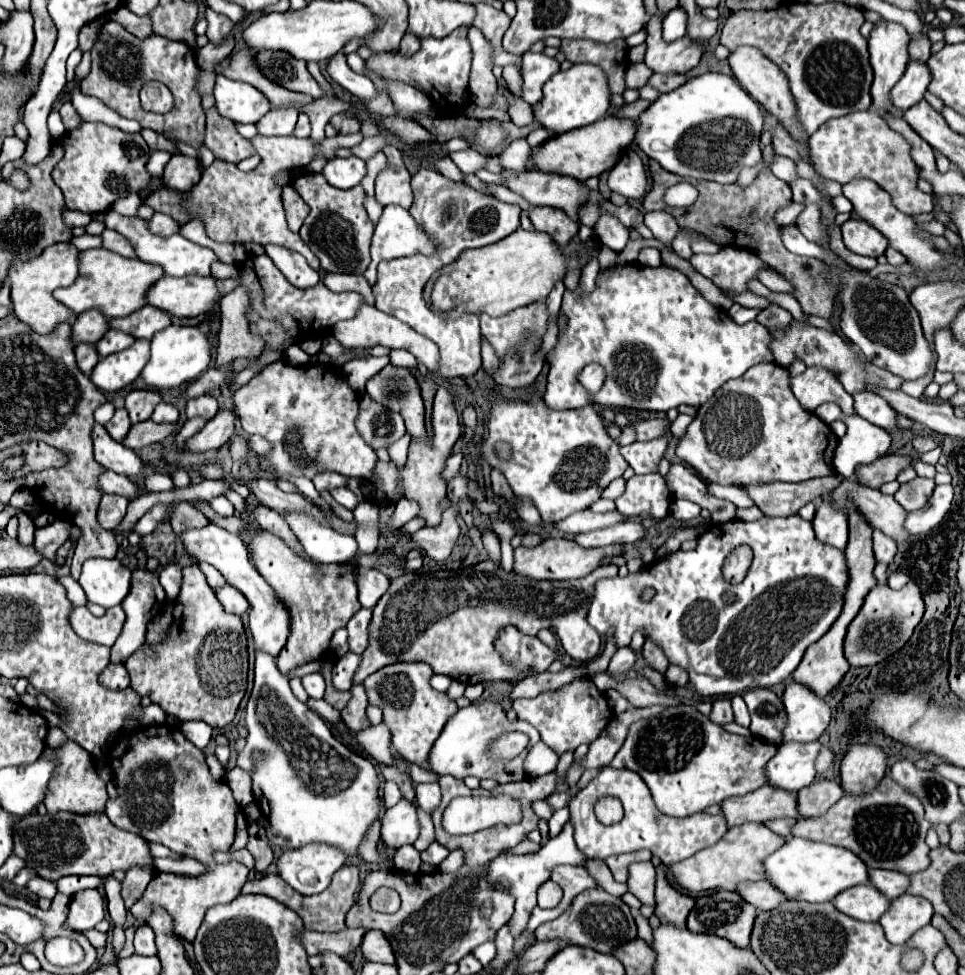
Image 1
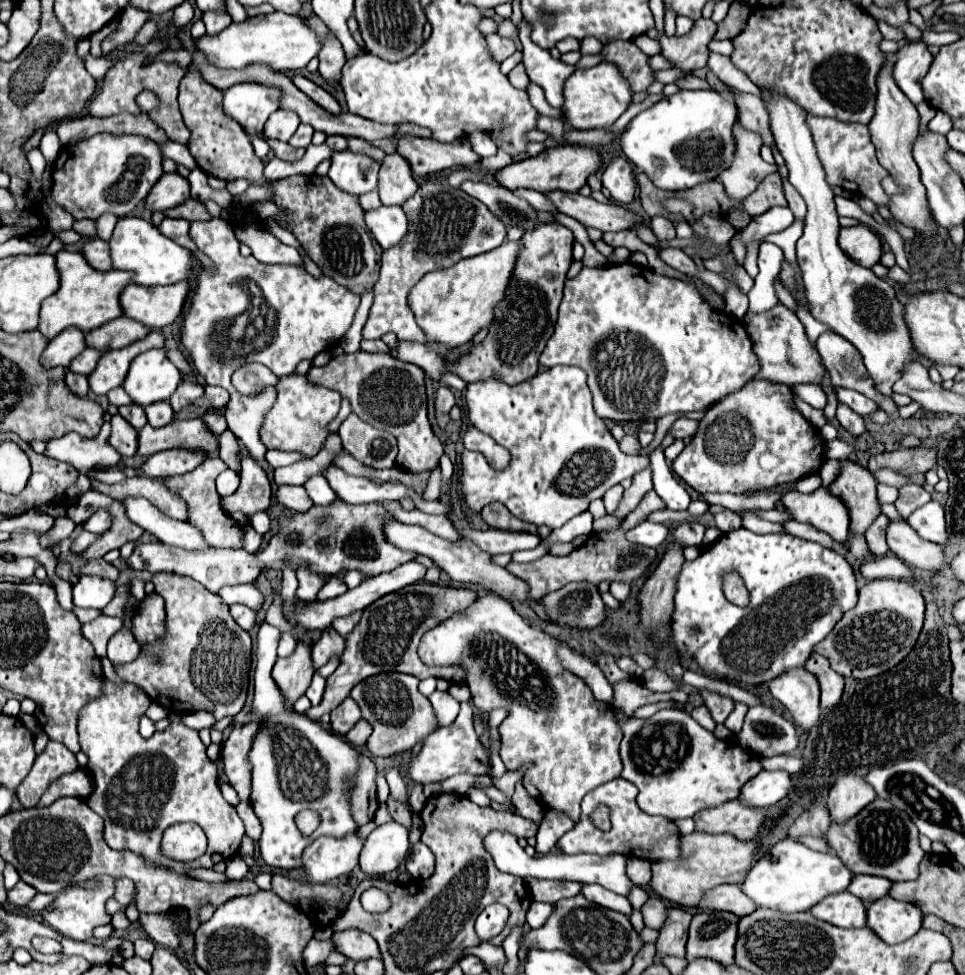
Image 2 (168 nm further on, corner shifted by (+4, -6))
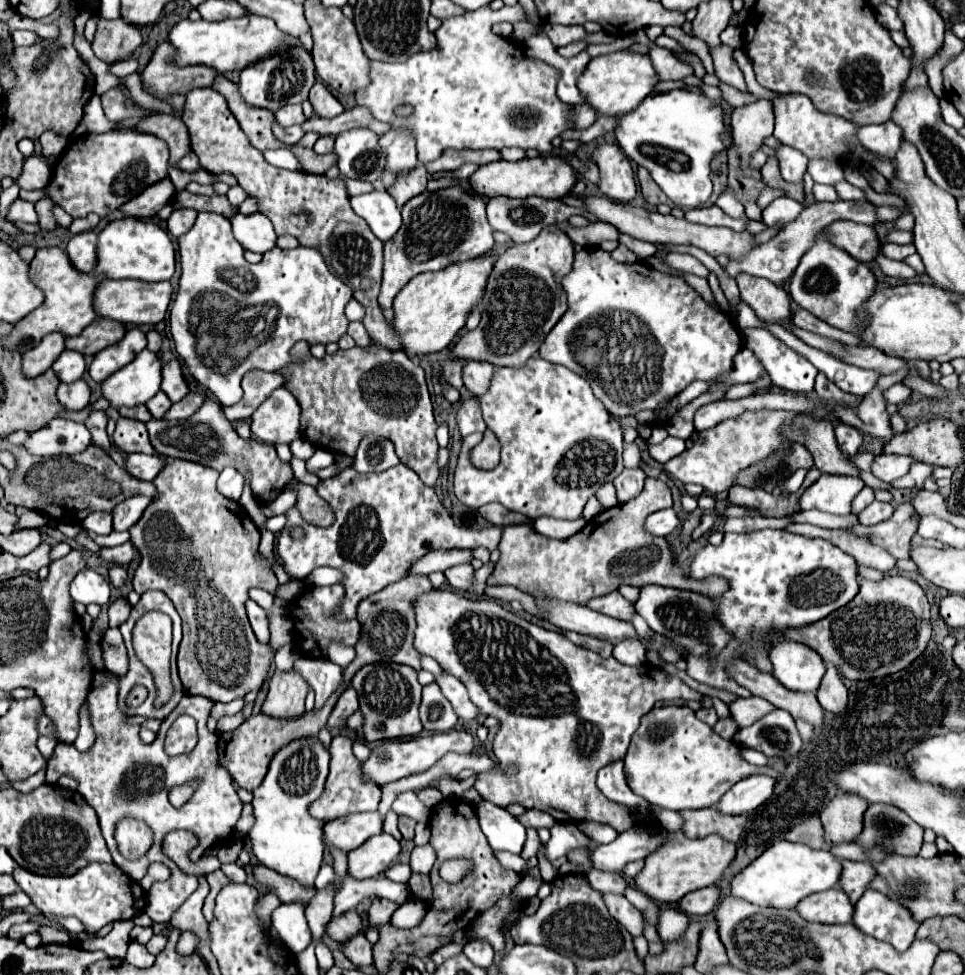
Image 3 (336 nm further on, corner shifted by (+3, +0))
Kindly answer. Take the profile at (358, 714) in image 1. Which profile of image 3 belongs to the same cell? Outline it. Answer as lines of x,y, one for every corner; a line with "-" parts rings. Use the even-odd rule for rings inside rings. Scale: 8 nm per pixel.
347,686
347,688
341,692
341,696
339,696
339,700
337,700
337,704
335,704
335,708
333,708
331,716
329,716
329,726
339,726
339,728
345,726
345,720
347,720
357,708
359,708
357,692
355,692
353,686

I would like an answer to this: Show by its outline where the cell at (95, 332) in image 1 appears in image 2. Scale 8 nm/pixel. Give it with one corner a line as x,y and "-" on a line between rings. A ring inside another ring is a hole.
72,326
72,328
66,328
56,338
50,340
50,344
44,350
40,362
42,362
44,368
54,368
54,366
68,368
70,362
72,362
72,358
76,358
84,350
86,350
84,332
82,330
76,330

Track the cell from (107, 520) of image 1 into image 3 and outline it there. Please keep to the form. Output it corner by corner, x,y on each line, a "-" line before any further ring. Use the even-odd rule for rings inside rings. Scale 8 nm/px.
91,512
83,524
83,528
87,528
89,532
95,532
95,534
111,534
113,532
113,520
111,520
111,514
105,514
105,512

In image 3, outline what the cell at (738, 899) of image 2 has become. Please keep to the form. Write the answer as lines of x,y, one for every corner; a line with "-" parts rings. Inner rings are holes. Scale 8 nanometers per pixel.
707,886
707,888
701,888
701,890
685,894
677,902
677,906
679,906
679,910
683,908
685,914
703,916
703,914
709,914
713,910
713,906
717,904
717,900
719,900
719,888

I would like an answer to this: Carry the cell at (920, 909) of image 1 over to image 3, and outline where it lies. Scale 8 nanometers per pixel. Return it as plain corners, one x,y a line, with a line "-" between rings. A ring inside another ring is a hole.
865,890
855,904
853,924
867,936
891,944
897,952
903,952
915,940
919,928
913,916
899,902
889,900
877,890

